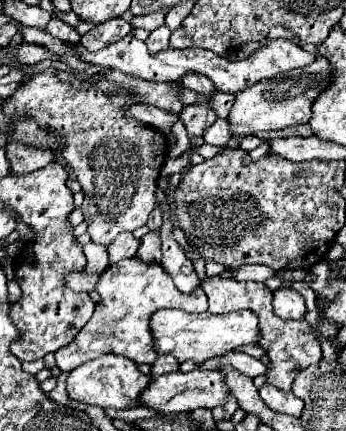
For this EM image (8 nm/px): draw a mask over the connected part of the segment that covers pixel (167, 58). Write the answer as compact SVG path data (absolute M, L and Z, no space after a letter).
M127 34L127 38L121 38L119 42L105 46L99 52L89 52L89 50L83 50L83 46L79 46L79 54L83 54L83 58L87 58L87 62L101 66L103 70L115 68L115 70L123 70L123 74L131 74L135 78L155 78L155 82L181 80L183 74L187 74L187 72L199 72L199 74L205 74L207 78L211 78L219 92L231 92L231 94L237 94L263 78L271 78L275 74L293 70L299 66L307 66L315 60L315 54L303 50L301 46L293 44L291 40L269 40L265 46L261 46L257 52L253 52L249 58L245 58L241 62L229 62L203 48L183 48L183 50L167 48L167 50L161 50L159 54L149 54L145 42L137 40L131 34Z

